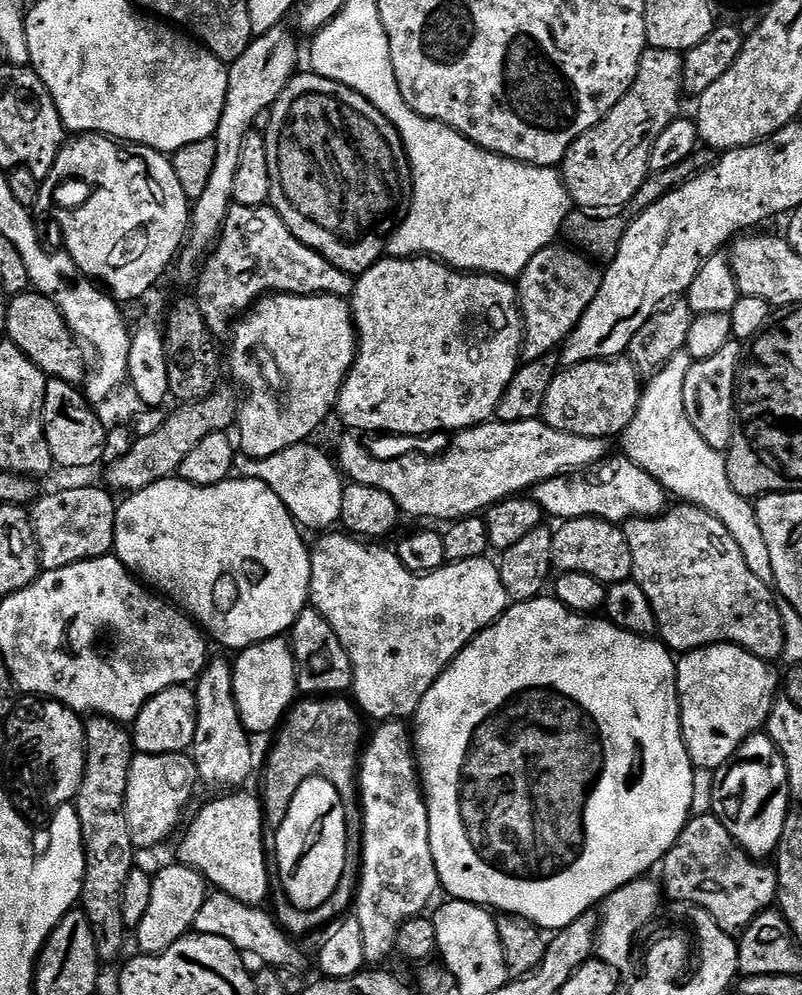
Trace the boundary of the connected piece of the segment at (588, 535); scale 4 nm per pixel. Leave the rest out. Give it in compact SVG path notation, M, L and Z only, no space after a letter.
M583 516L565 520L559 527L552 534L552 562L560 572L590 574L590 578L598 578L605 586L632 579L630 542L626 542L621 525Z

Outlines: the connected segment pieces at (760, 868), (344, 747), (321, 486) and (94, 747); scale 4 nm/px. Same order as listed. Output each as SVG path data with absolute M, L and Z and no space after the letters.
M692 816L674 846L664 855L662 892L677 904L705 908L722 930L739 934L760 912L767 912L776 904L776 870L764 864L767 863L748 855L716 816Z
M304 698L304 701L301 699L284 717L275 733L276 745L273 746L272 753L268 756L268 765L264 768L262 803L264 823L269 833L276 833L282 826L290 802L294 802L294 794L298 794L298 786L315 776L330 782L334 790L338 790L348 819L346 866L342 870L338 890L334 890L334 894L330 894L330 898L326 898L326 902L322 902L322 906L318 906L313 912L287 910L288 912L275 913L276 923L292 938L304 936L323 924L331 925L337 918L343 917L353 907L358 891L364 847L364 809L358 787L358 769L366 732L364 736L365 721L357 705L351 699L344 699L348 698Z
M305 442L290 446L270 458L241 459L238 472L243 479L266 482L266 486L270 486L270 490L274 490L274 494L282 498L301 529L308 531L309 528L315 534L320 534L325 530L335 529L340 524L342 494L346 487L345 477L334 463L333 457L329 453L328 456L322 449L315 448L312 442Z
M93 715L84 726L84 746L84 777L74 801L84 843L84 881L78 904L93 928L98 958L102 962L108 962L118 959L120 951L124 948L126 929L122 922L122 886L126 886L126 878L134 867L132 859L138 856L138 849L130 838L130 826L124 817L126 782L130 778L134 745L131 731L119 720L112 720L109 716Z

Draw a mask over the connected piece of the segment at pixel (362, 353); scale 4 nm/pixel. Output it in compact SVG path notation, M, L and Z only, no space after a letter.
M423 254L411 258L381 258L370 270L359 273L356 288L350 297L352 321L356 324L356 361L344 380L340 397L336 400L335 415L345 424L345 429L364 432L393 432L396 436L428 436L431 432L463 432L465 428L474 428L478 424L487 424L496 415L496 407L510 386L516 369L522 363L524 347L524 319L520 313L520 293L511 279L503 276L473 274L457 270L435 258Z

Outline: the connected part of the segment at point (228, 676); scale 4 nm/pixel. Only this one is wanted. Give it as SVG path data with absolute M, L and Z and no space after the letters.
M209 659L204 673L195 681L196 729L194 742L190 749L192 760L196 763L196 774L216 790L236 790L248 780L252 772L252 744L250 733L244 729L238 714L238 702L234 698L234 678L229 661Z

